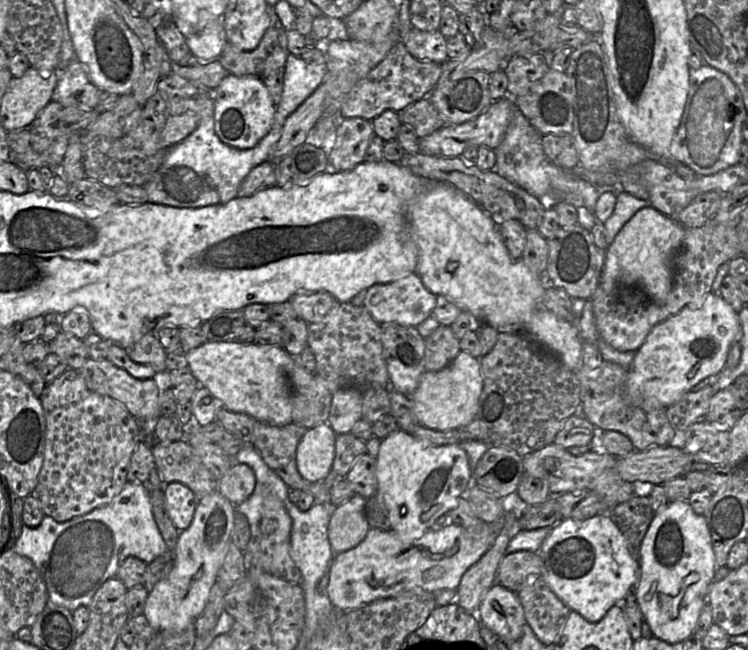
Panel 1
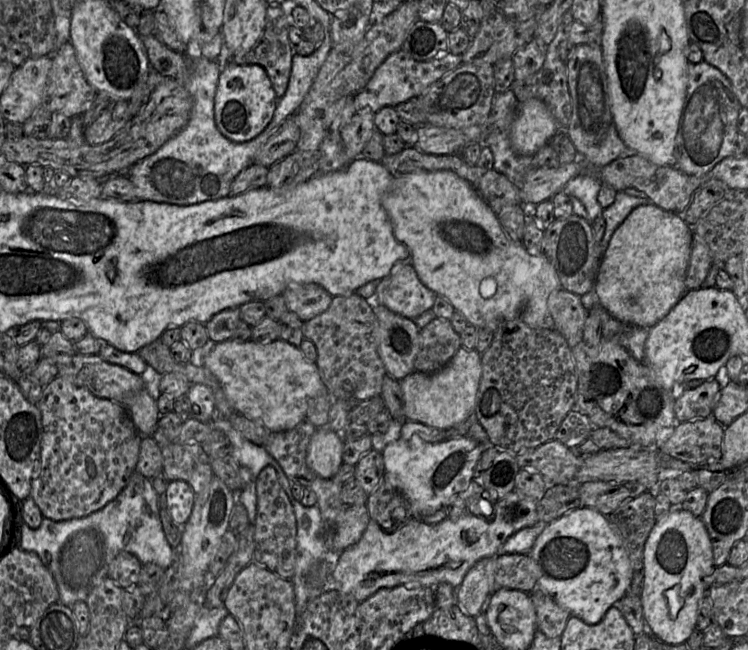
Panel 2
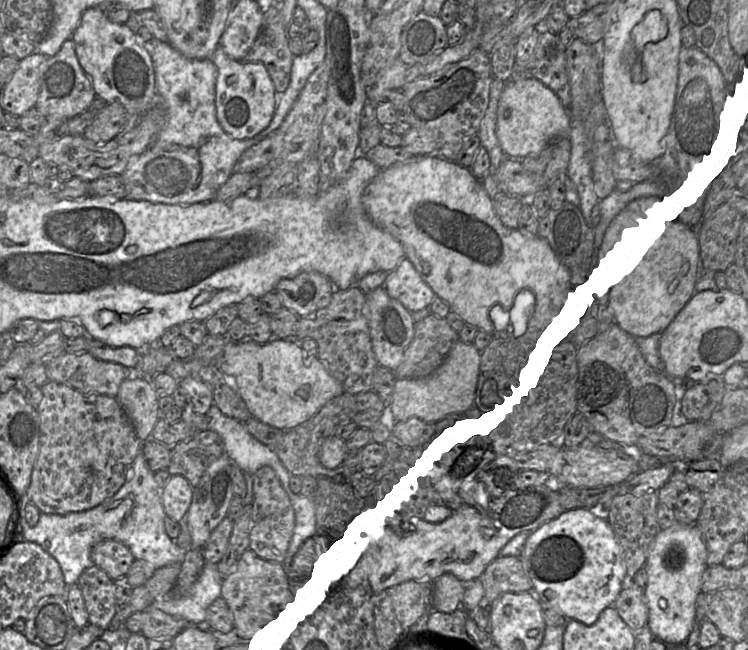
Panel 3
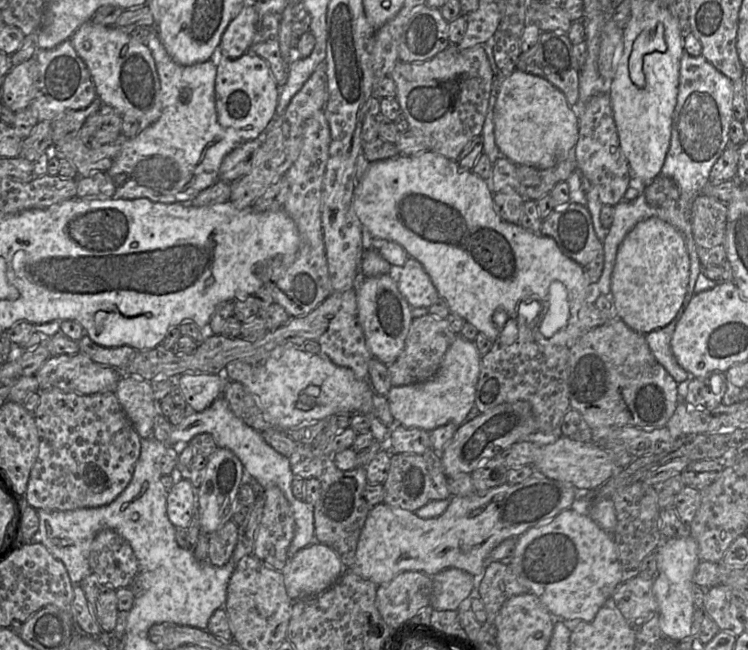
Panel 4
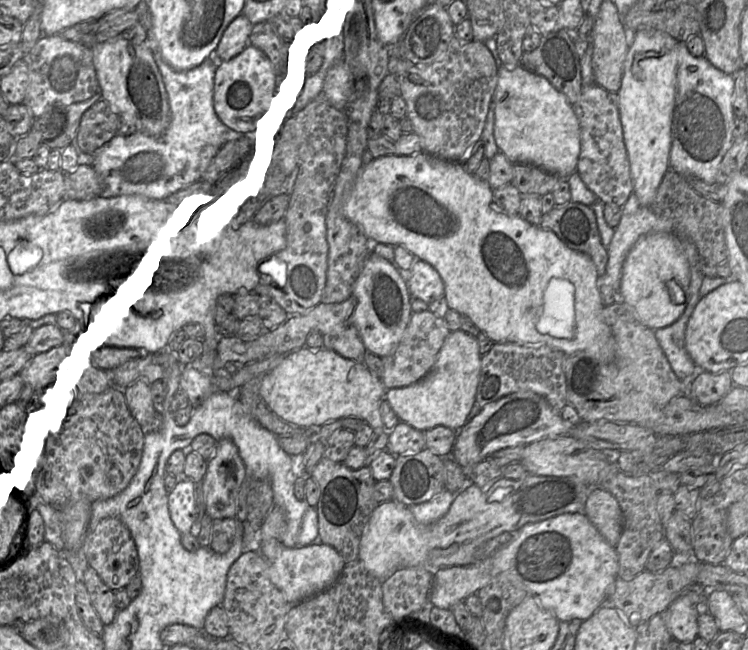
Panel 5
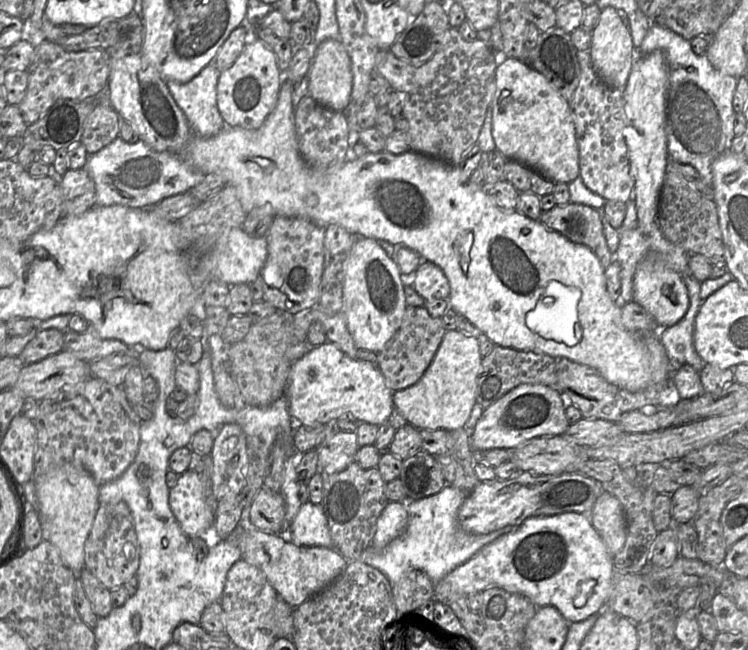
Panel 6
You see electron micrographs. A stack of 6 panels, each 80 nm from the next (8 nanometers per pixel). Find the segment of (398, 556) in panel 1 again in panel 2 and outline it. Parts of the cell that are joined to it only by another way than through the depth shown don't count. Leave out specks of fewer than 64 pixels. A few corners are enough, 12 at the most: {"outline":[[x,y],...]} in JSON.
{"outline":[[512,491],[471,513],[392,532],[370,519],[323,591],[361,603],[399,585],[457,589],[479,560],[538,523]]}

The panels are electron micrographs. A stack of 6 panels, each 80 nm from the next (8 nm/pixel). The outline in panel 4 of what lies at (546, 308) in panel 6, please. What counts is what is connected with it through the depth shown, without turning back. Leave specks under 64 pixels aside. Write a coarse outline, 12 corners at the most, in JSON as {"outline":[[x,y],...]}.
{"outline":[[560,281],[549,288],[549,308],[540,332],[550,338],[567,325],[567,289]]}

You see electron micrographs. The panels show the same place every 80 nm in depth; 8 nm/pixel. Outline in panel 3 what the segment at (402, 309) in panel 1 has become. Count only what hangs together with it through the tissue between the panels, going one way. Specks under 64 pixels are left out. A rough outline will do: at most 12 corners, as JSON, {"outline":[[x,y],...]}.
{"outline":[[406,257],[382,287],[411,313],[436,297]]}

